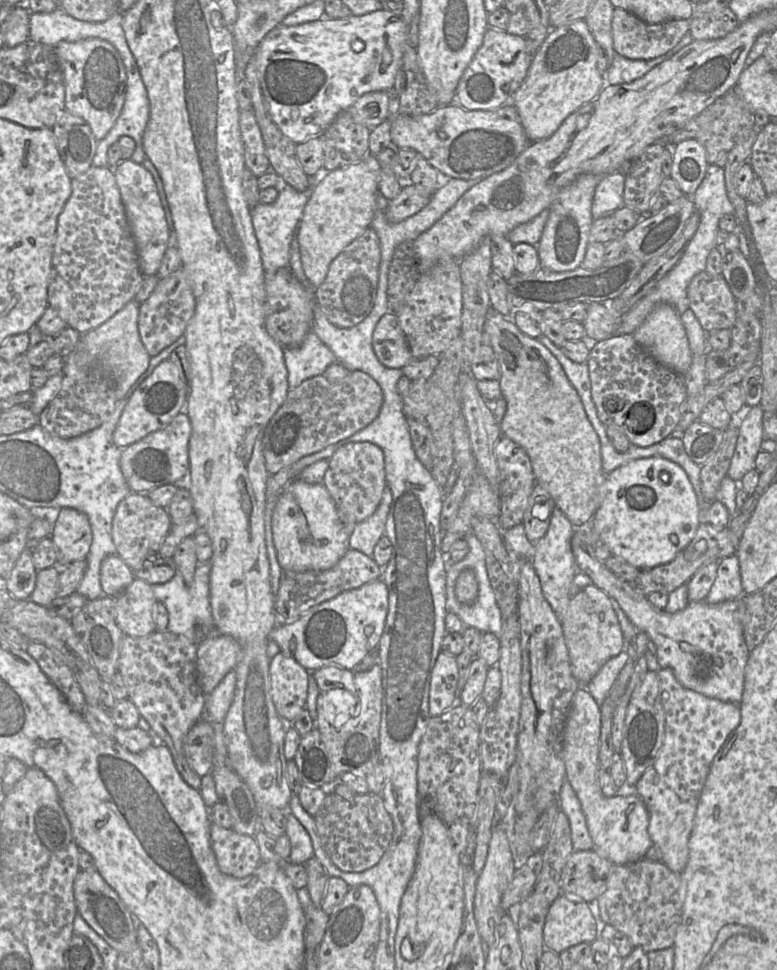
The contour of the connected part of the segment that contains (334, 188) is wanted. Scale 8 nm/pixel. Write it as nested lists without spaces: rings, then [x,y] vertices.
[[[361,159],[342,168],[329,171],[312,187],[297,229],[297,240],[303,271],[313,288],[320,286],[331,262],[353,240],[371,225],[376,207],[379,171]]]

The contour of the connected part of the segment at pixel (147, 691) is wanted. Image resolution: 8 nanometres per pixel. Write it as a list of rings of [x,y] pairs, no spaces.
[[[167,631],[143,637],[124,635],[119,646],[118,673],[128,688],[128,699],[149,725],[150,732],[169,749],[177,771],[192,788],[199,790],[201,777],[188,765],[183,742],[190,729],[204,717],[205,696],[197,684],[197,644],[193,639]]]

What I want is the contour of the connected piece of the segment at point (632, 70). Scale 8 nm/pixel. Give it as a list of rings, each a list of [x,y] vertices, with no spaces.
[[[690,33],[685,34],[682,39],[666,54],[651,60],[632,60],[619,55],[616,51],[612,62],[605,72],[605,80],[609,85],[618,85],[632,82],[644,76],[651,69],[670,59],[679,50],[693,41]]]

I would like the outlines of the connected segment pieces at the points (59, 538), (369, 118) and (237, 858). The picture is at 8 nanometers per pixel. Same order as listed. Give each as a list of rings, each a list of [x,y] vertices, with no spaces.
[[[73,508],[60,509],[50,537],[56,550],[57,566],[85,560],[92,543],[88,517]]]
[[[372,91],[362,95],[347,111],[356,123],[371,130],[390,117],[389,101],[390,92]]]
[[[215,823],[210,824],[209,835],[217,865],[223,874],[242,879],[251,875],[260,864],[254,836],[239,834]]]

